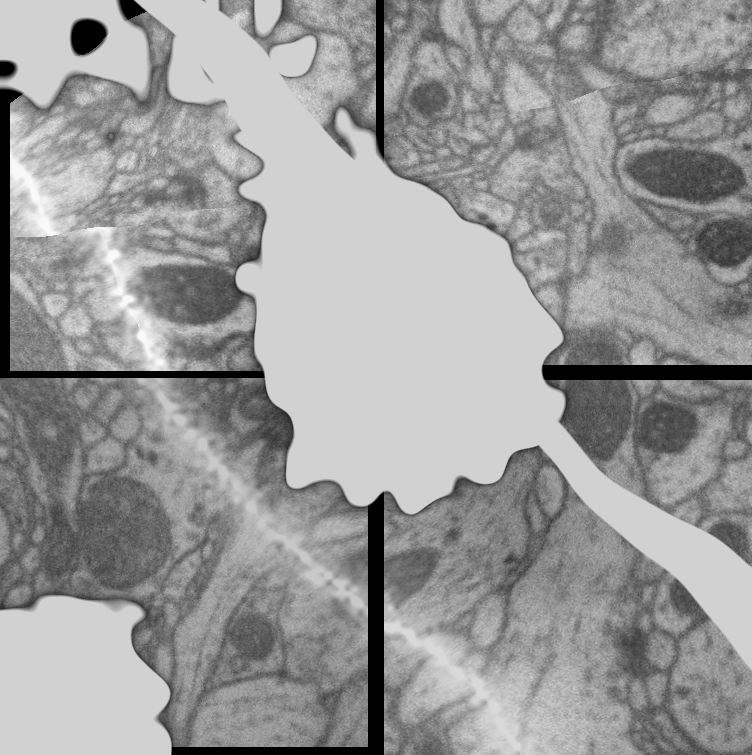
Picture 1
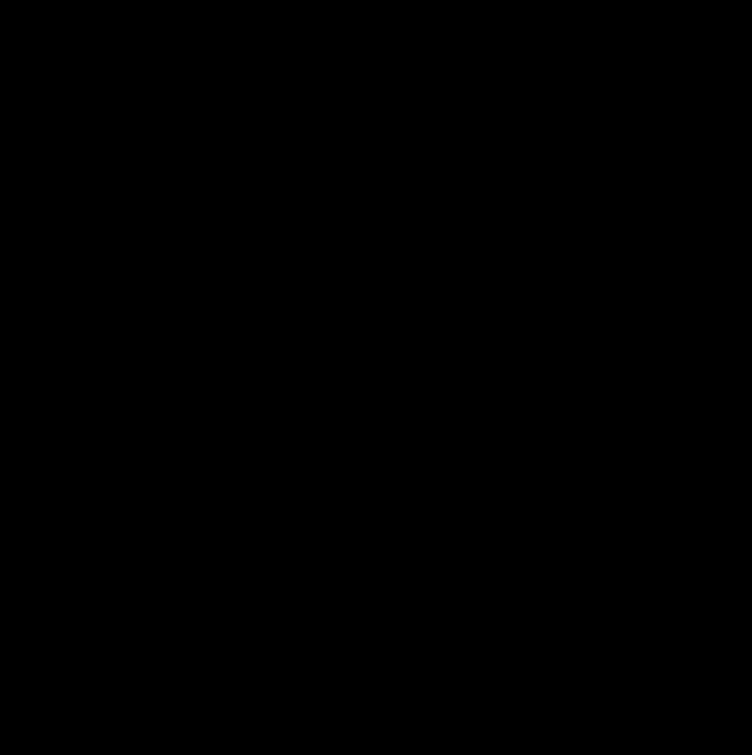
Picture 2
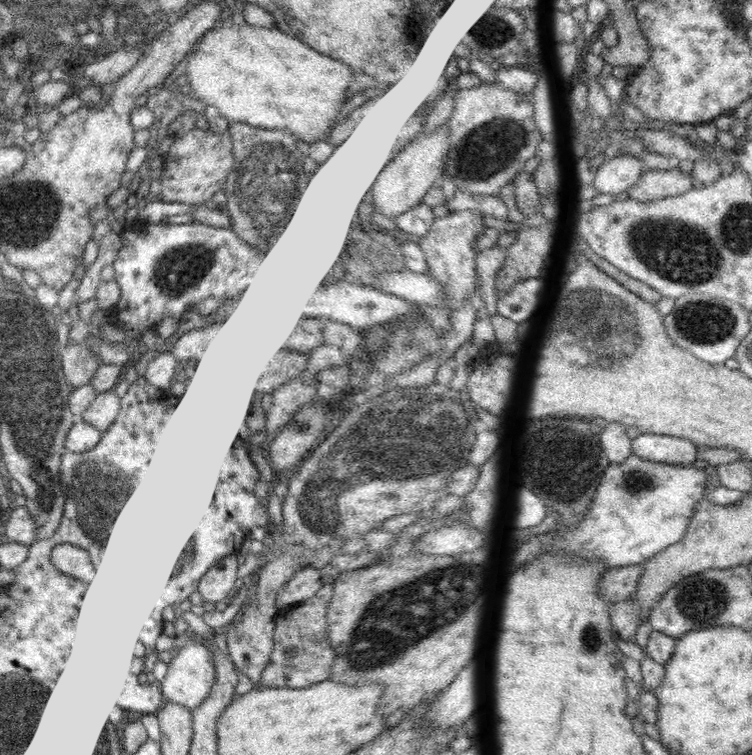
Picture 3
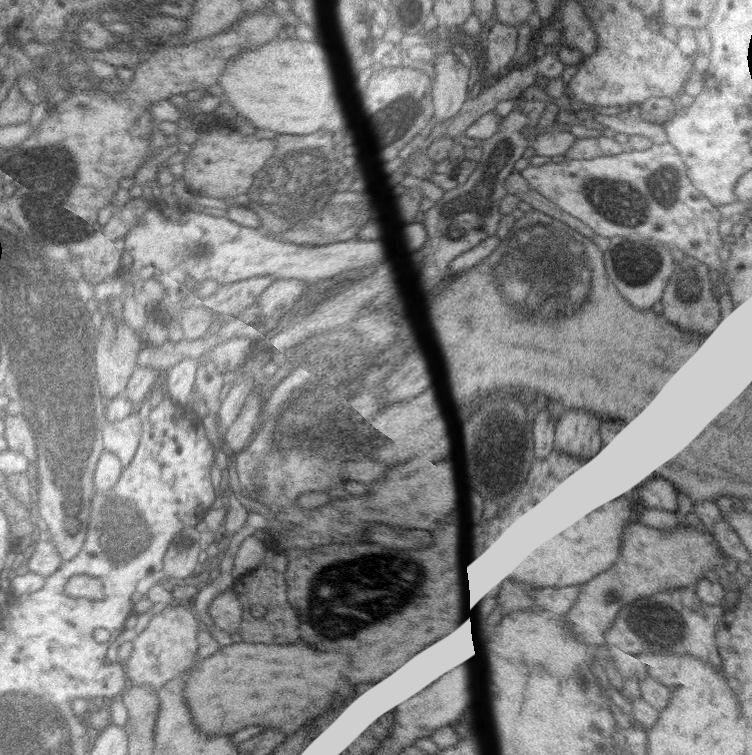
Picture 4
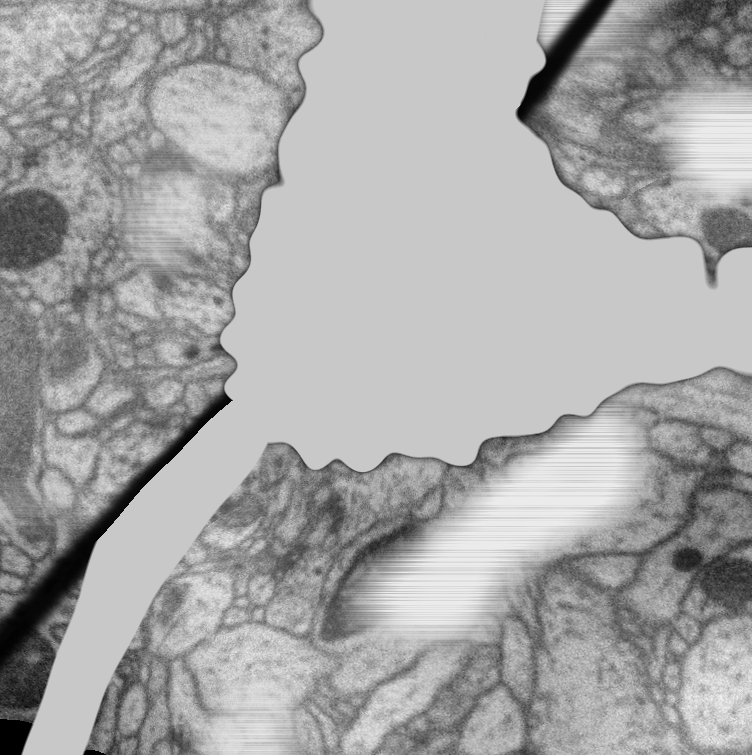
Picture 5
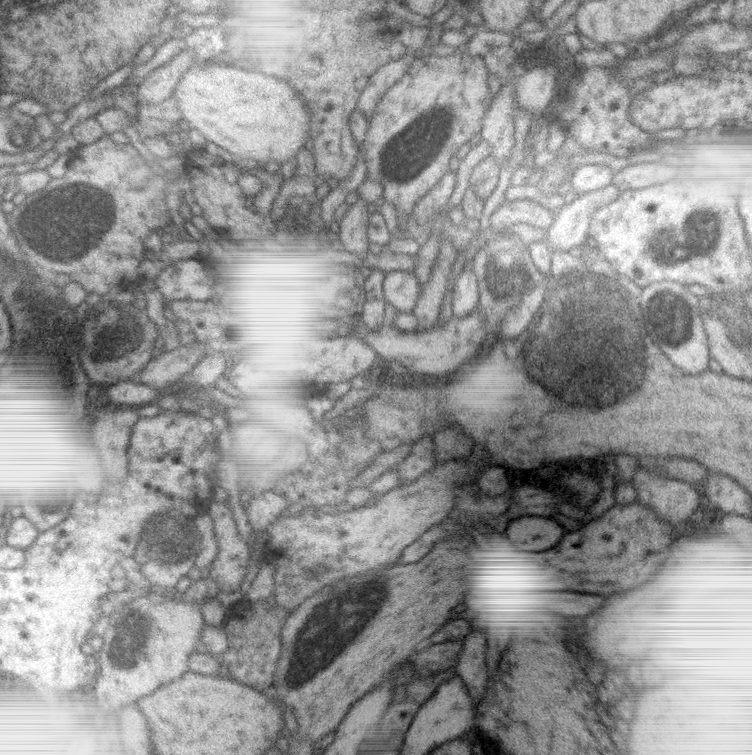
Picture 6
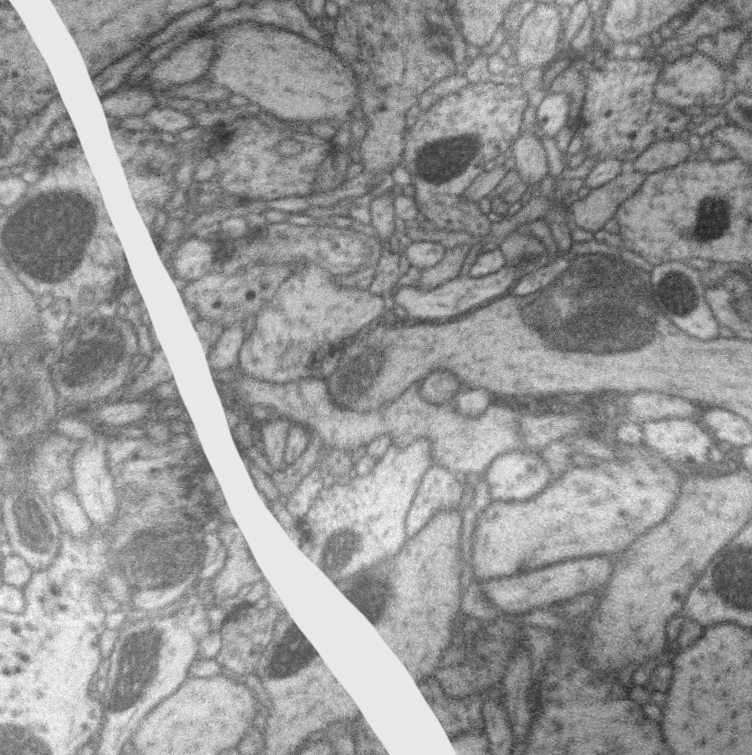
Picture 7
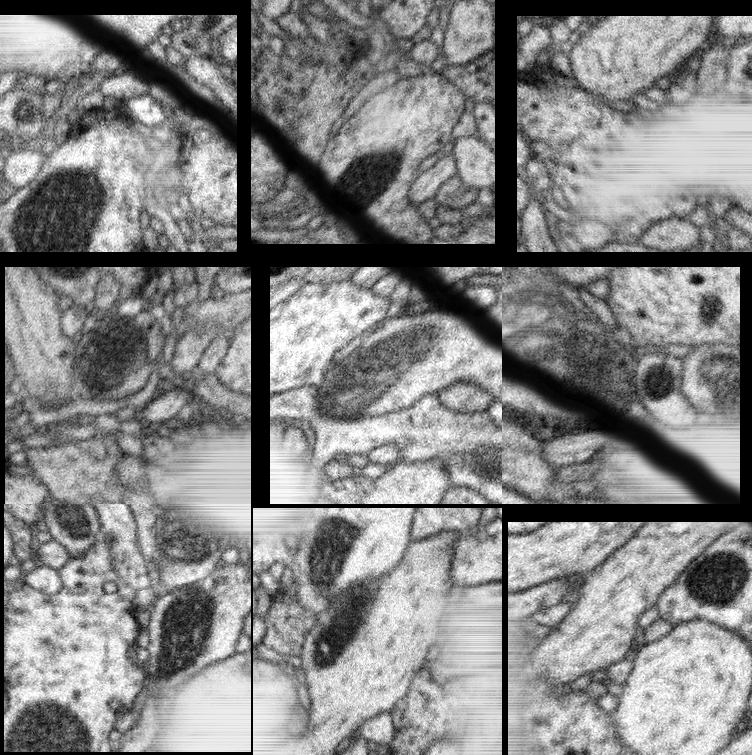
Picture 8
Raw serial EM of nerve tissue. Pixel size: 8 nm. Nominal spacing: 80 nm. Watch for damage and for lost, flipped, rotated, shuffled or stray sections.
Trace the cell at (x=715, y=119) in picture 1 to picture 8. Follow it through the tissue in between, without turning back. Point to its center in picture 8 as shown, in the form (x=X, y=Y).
(x=677, y=235)

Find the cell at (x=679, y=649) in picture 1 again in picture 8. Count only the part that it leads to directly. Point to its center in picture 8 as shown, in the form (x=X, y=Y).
(x=689, y=689)

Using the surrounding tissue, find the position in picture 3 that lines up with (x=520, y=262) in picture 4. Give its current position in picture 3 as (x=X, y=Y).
(x=568, y=327)

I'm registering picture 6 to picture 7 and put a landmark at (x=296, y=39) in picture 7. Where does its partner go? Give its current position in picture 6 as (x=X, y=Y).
(x=226, y=71)

